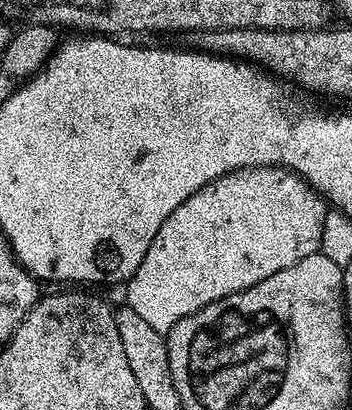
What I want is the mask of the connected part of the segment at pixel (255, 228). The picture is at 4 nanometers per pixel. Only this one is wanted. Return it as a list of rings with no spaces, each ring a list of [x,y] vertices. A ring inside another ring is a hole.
[[[255,166],[225,174],[208,182],[171,212],[159,228],[157,240],[151,244],[143,264],[124,287],[124,301],[144,323],[161,335],[168,335],[179,320],[207,308],[215,300],[243,292],[267,280],[267,276],[275,276],[275,272],[283,272],[283,268],[291,268],[291,264],[299,264],[299,260],[318,253],[326,213],[326,199],[292,170]]]

